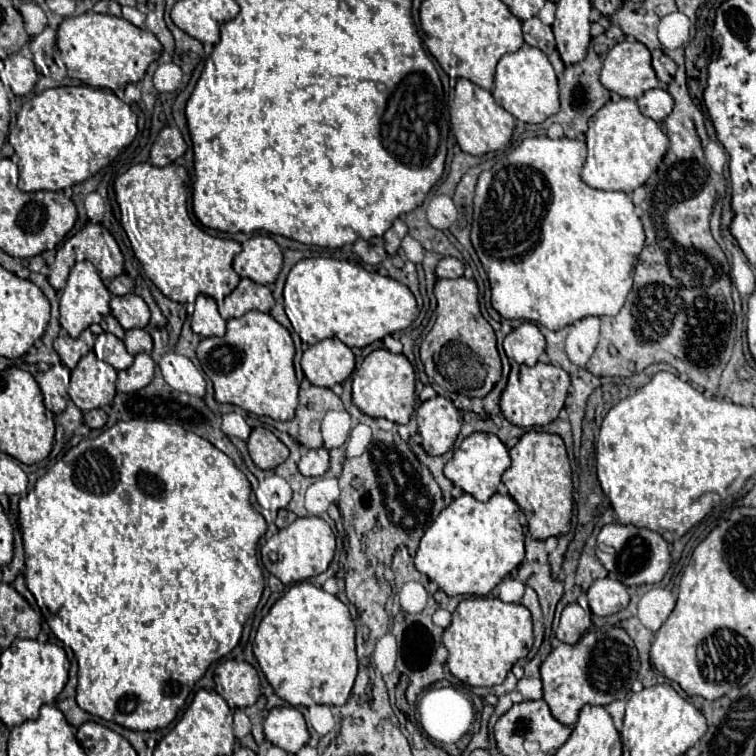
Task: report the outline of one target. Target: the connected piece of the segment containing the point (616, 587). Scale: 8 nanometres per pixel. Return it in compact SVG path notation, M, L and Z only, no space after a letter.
M609 577L597 579L589 587L587 599L589 599L589 607L591 607L593 615L597 615L597 617L607 617L607 615L619 613L629 605L627 587Z

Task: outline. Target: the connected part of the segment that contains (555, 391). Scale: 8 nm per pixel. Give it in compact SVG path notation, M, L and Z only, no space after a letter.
M538 362L533 367L527 365L513 365L509 379L507 379L507 387L501 395L501 413L503 417L517 425L517 427L545 427L551 421L555 421L559 417L559 411L565 405L565 399L569 395L569 375L555 365L545 365Z

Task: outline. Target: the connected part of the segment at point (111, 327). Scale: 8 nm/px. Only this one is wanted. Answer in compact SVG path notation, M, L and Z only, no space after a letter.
M107 315L101 323L99 323L101 327L103 327L103 331L107 331L107 333L113 333L115 337L119 337L119 339L123 339L125 337L125 331L123 331L123 327L119 325L119 321L113 317L113 315Z

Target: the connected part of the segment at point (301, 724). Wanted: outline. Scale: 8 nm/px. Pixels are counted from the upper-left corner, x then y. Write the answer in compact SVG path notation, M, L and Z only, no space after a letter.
M275 707L275 709L271 709L269 715L265 717L263 731L265 731L265 739L269 743L273 743L277 747L283 747L287 753L297 753L301 747L305 747L309 743L309 731L307 731L305 719L295 707Z

